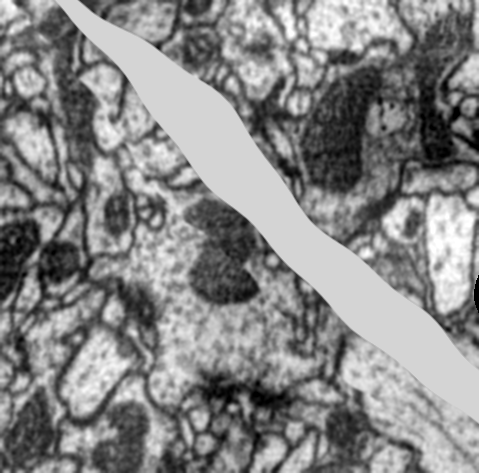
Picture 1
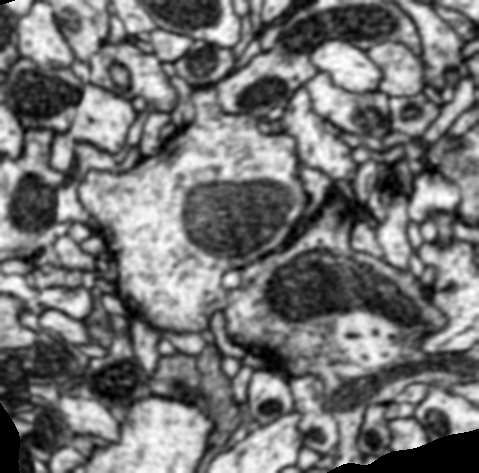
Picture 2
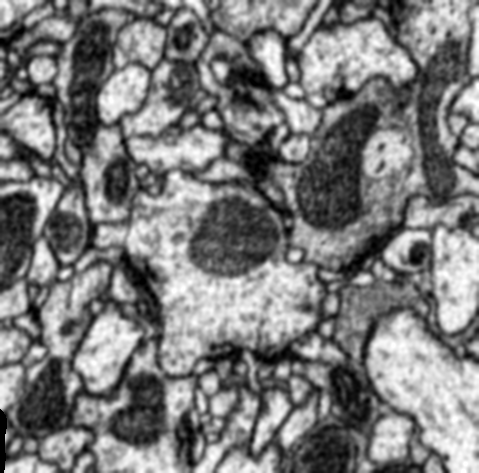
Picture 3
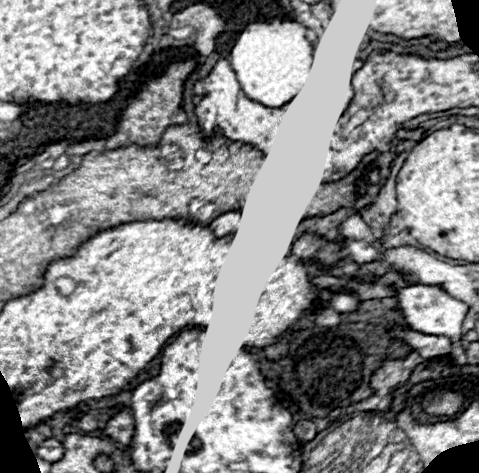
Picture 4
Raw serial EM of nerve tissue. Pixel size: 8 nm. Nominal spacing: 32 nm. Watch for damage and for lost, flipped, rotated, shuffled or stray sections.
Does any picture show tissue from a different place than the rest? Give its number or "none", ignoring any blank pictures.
4

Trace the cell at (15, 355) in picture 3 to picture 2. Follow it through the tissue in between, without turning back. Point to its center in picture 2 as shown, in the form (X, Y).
(81, 25)

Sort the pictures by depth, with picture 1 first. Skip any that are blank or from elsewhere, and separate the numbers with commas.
1, 3, 2

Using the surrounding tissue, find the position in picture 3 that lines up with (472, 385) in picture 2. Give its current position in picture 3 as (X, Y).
(468, 68)

